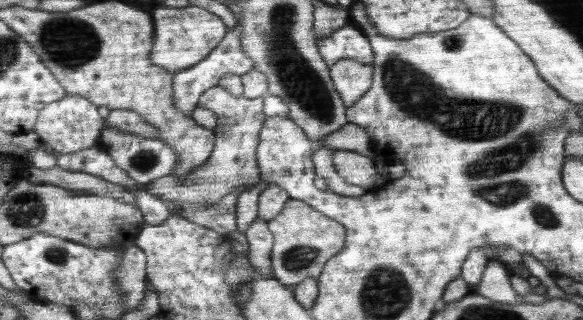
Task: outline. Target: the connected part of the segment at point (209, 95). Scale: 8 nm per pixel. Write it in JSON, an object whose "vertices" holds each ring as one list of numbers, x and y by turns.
{"vertices":[[217,85,202,92,198,98,196,108,208,109,216,115,216,127,213,132,216,143,212,149,210,159,196,167,188,178,176,180,170,176,154,180,153,183,143,186,144,190,164,201,181,201,201,206,205,202,219,203,231,191,235,191,242,184,253,185,260,181,258,161,256,161,256,146,260,140,260,130,264,120,264,95,256,99,248,99,243,95,236,97,224,87]]}

